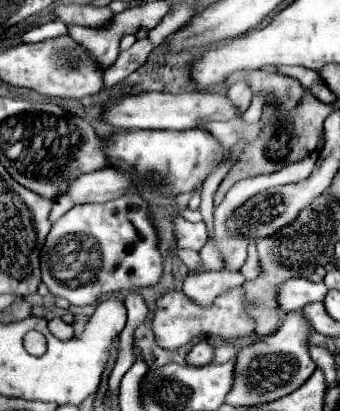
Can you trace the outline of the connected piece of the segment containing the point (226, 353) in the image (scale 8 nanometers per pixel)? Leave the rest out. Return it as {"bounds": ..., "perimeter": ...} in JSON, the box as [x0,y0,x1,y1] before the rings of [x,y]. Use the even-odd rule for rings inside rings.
{"bounds":[215,345,237,363],"perimeter":[[[219,345],[217,351],[215,351],[215,363],[225,363],[225,361],[231,361],[235,355],[237,355],[237,347],[235,345]]]}

